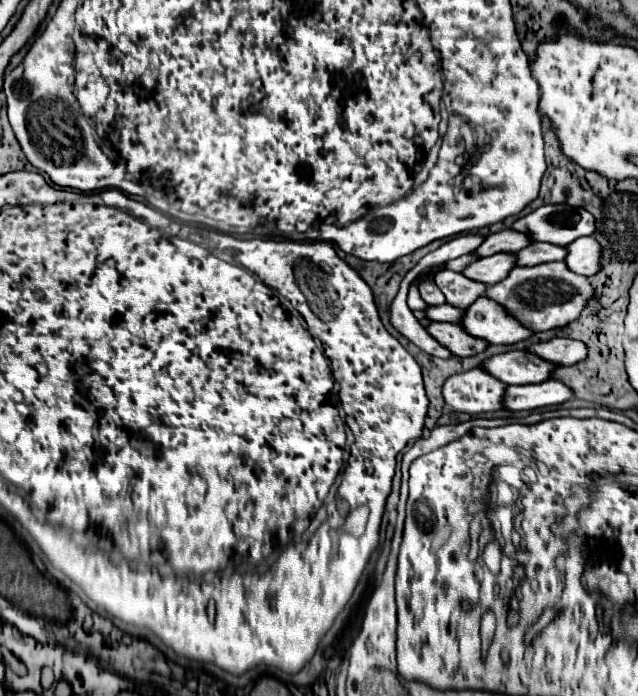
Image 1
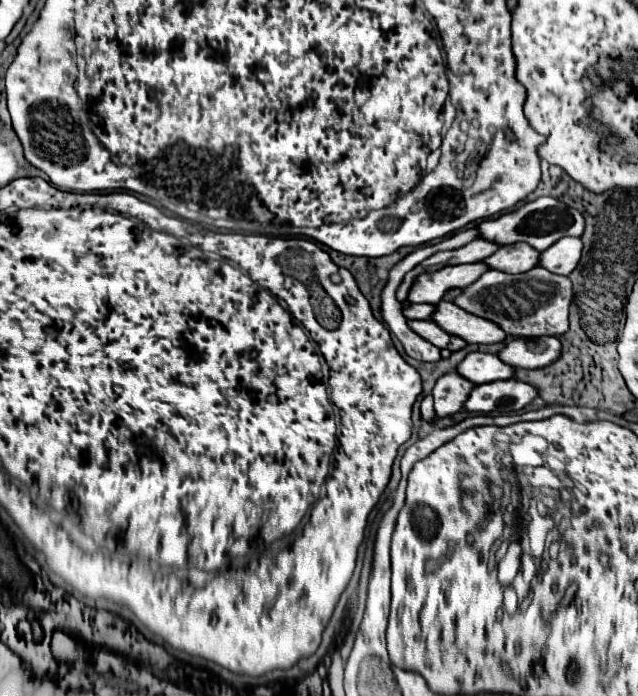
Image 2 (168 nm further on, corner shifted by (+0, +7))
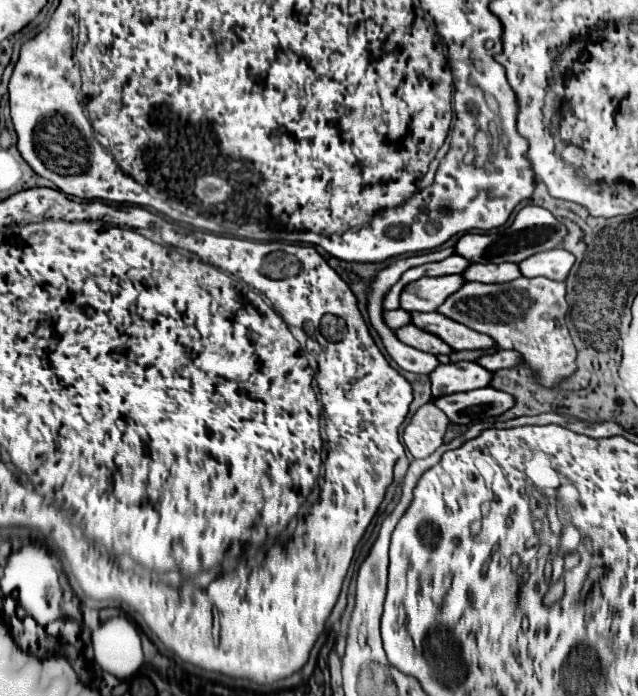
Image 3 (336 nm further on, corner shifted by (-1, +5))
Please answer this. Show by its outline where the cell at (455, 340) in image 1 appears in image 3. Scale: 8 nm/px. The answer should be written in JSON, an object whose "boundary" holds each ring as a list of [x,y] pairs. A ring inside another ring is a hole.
{"boundary":[[[406,324],[406,326],[398,328],[398,330],[396,330],[396,338],[398,338],[400,342],[416,348],[416,350],[430,352],[430,354],[434,354],[434,356],[438,356],[438,354],[450,354],[450,352],[452,352],[452,348],[450,348],[448,344],[440,342],[434,334],[428,334],[428,332],[420,330],[420,328],[412,326],[412,324]]]}

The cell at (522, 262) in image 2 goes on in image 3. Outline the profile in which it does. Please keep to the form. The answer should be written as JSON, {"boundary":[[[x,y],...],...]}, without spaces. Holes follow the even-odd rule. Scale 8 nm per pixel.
{"boundary":[[[470,264],[462,272],[464,282],[482,282],[482,284],[504,284],[520,278],[516,264]]]}

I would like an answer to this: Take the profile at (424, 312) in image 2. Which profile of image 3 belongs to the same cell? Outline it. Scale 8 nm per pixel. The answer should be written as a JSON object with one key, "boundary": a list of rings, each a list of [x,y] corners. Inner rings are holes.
{"boundary":[[[394,310],[394,312],[382,312],[382,318],[384,318],[384,324],[392,330],[398,330],[400,326],[404,324],[410,324],[408,322],[408,312],[404,310]]]}

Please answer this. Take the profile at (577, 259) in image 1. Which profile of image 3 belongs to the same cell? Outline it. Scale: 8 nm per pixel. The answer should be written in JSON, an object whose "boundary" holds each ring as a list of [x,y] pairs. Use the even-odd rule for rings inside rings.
{"boundary":[[[552,248],[522,260],[518,268],[526,278],[546,276],[550,280],[566,280],[572,264],[574,264],[574,256],[568,250]]]}

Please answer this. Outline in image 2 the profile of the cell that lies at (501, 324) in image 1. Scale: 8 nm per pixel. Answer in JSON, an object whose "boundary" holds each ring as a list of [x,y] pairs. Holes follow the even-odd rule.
{"boundary":[[[439,302],[433,320],[445,332],[461,336],[469,344],[495,344],[505,340],[505,332],[501,326],[487,318],[471,316],[471,312],[465,312],[453,302]]]}

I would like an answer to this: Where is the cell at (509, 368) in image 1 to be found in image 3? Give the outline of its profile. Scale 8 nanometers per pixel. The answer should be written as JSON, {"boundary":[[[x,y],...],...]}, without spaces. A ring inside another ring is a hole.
{"boundary":[[[458,362],[458,364],[440,364],[430,372],[432,396],[440,398],[442,394],[454,392],[470,392],[488,386],[488,378],[492,372],[484,370],[476,362]]]}

